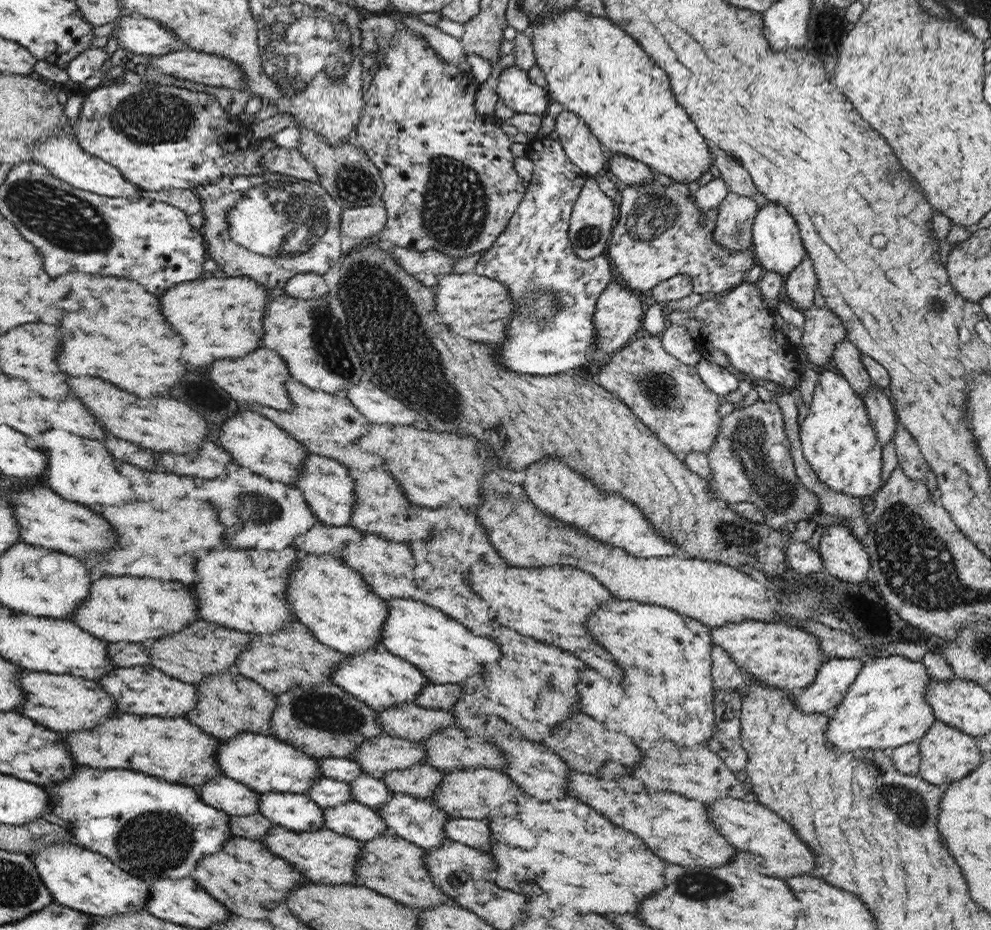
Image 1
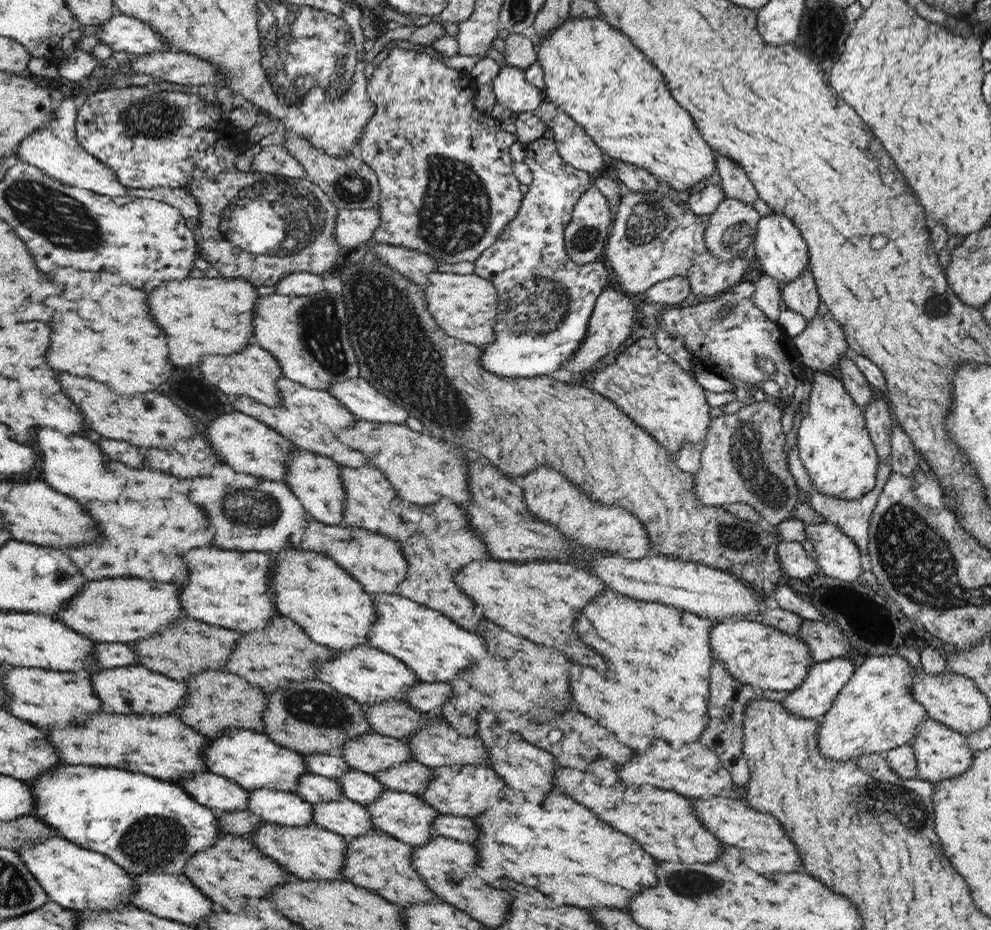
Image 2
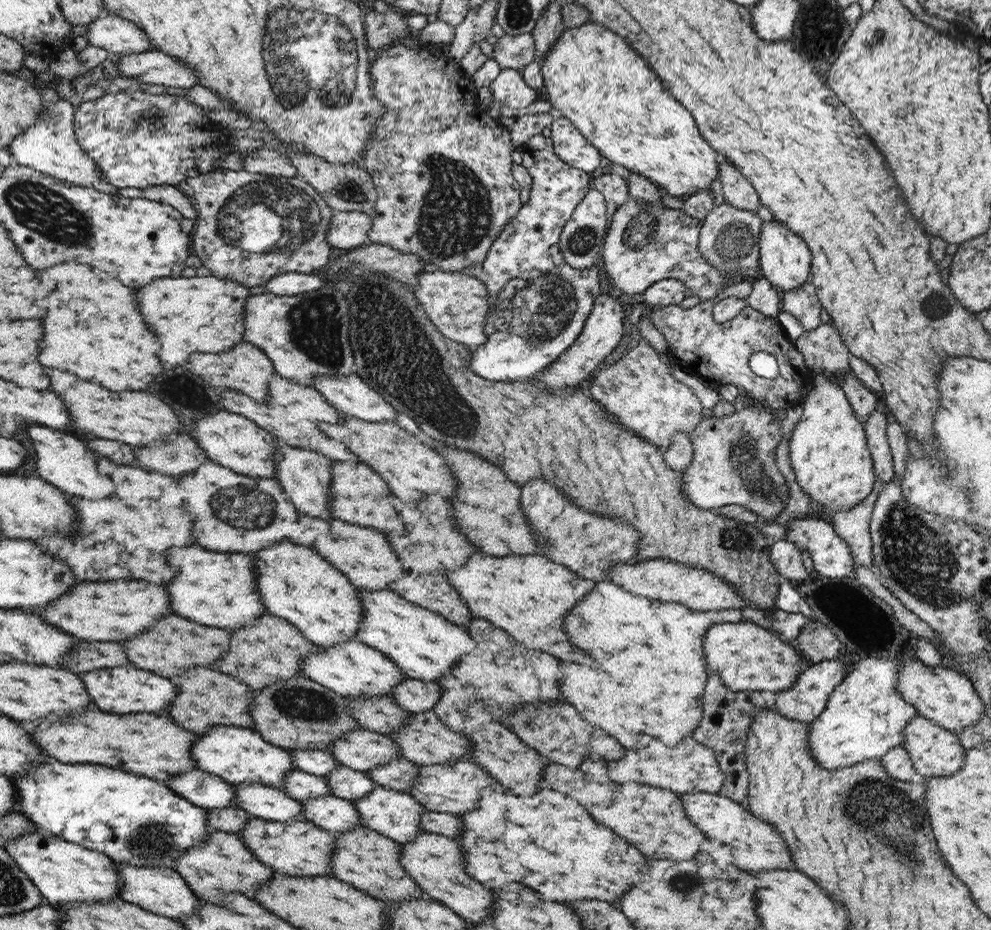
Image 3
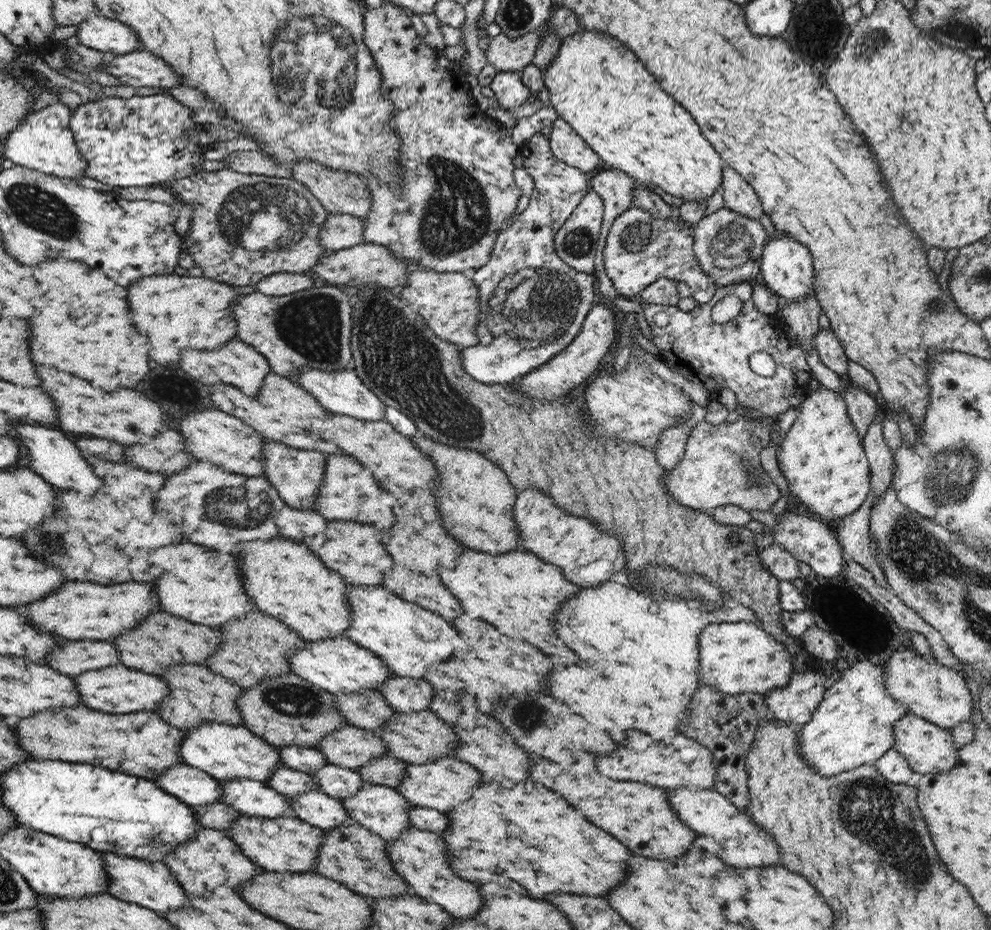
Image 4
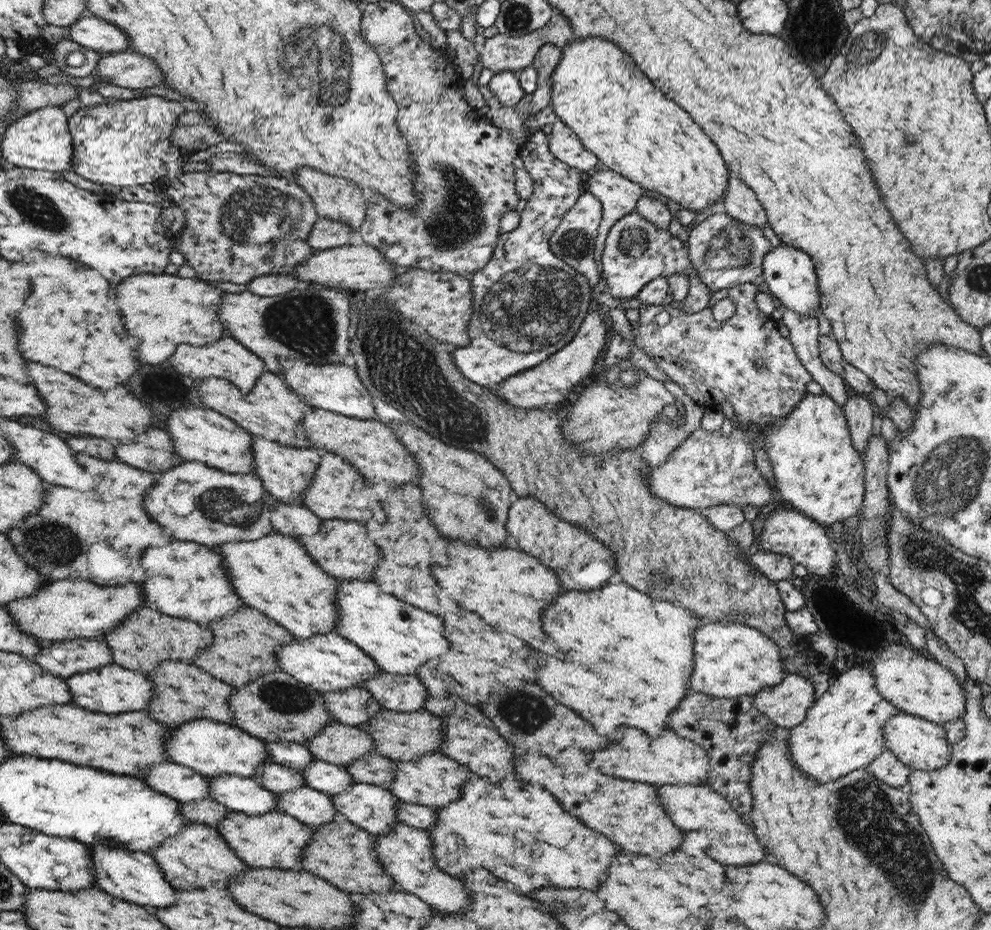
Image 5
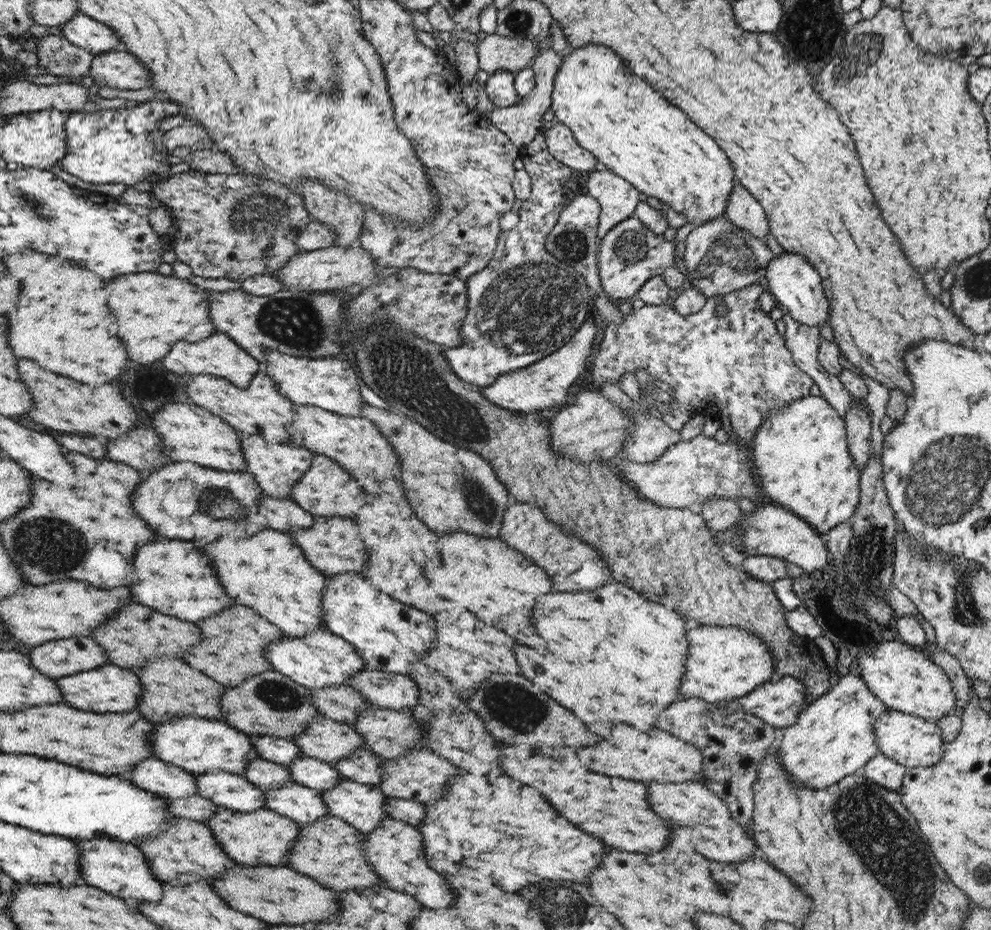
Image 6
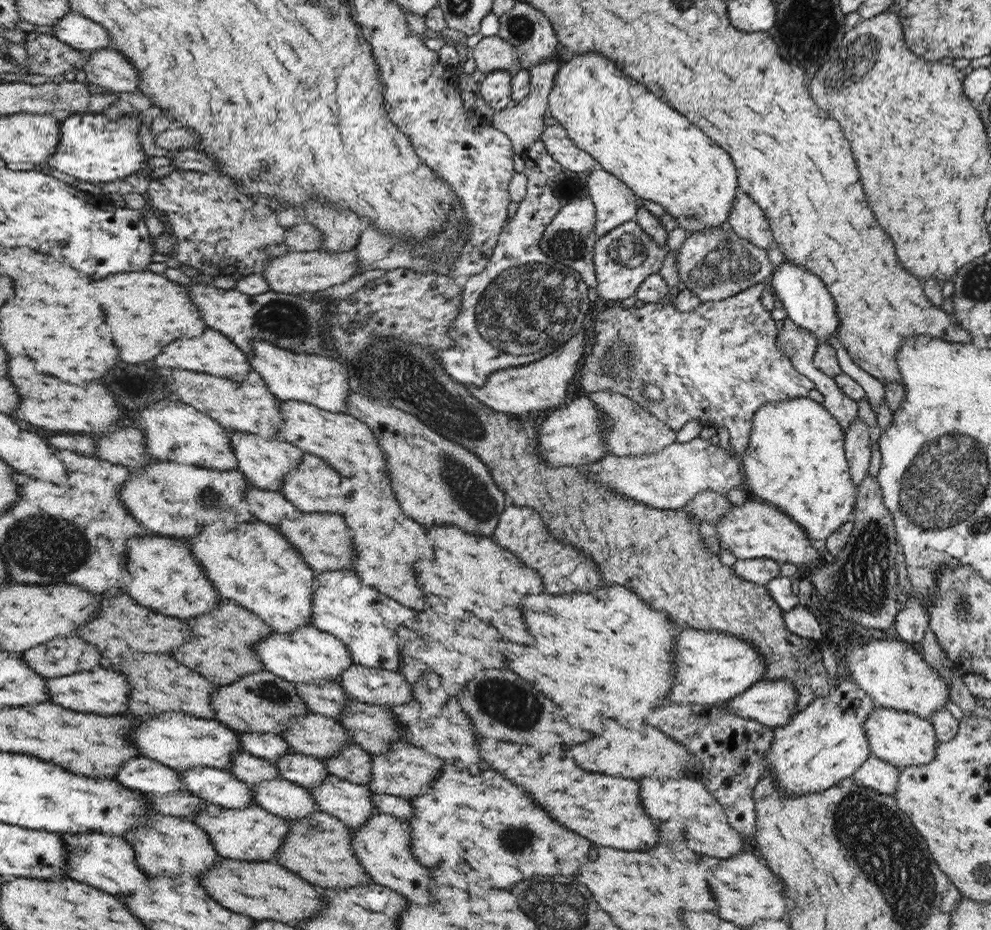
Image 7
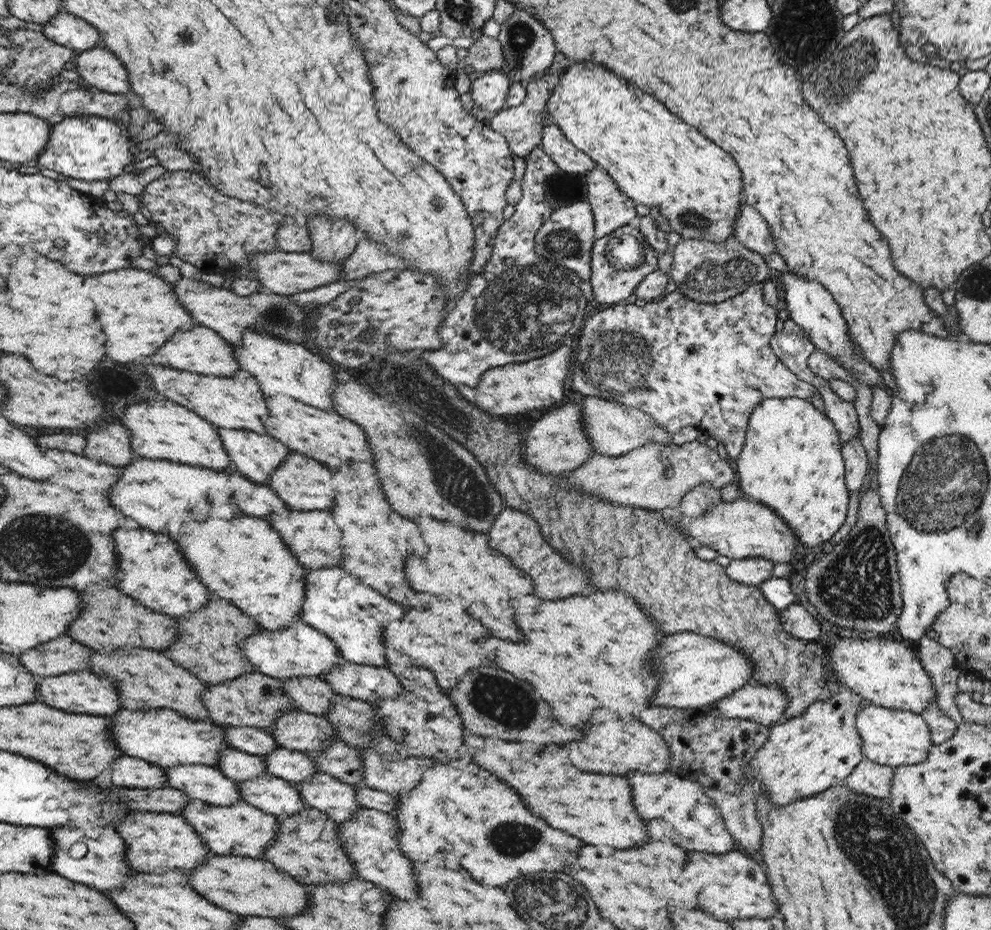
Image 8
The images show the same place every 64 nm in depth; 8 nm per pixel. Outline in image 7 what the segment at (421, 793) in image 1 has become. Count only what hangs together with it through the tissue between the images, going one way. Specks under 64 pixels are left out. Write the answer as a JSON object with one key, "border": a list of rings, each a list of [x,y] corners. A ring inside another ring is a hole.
{"border":[[[352,742],[344,745],[334,757],[322,759],[331,776],[338,776],[354,784],[366,785],[372,779],[372,756]]]}

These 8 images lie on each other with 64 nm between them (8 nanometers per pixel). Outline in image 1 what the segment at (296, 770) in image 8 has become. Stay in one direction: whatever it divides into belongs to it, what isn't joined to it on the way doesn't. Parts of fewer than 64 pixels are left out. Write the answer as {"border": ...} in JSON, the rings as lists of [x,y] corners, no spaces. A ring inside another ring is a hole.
{"border":[[[360,773],[356,779],[349,782],[352,796],[356,802],[364,806],[379,807],[390,799],[390,790],[378,775]]]}

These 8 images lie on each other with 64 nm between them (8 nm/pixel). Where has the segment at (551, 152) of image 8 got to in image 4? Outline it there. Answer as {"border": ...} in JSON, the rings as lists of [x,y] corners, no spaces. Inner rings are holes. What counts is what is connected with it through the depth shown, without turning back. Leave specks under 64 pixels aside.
{"border":[[[563,118],[554,120],[548,140],[551,152],[568,166],[585,173],[599,170],[598,154],[584,143],[583,138]]]}

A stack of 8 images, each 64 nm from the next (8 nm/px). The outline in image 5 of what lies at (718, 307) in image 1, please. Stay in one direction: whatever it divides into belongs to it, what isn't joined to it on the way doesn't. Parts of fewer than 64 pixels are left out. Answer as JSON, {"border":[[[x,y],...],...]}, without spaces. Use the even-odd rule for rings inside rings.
{"border":[[[745,283],[732,289],[718,290],[712,293],[706,308],[698,312],[686,312],[672,305],[644,305],[640,308],[640,317],[636,326],[631,325],[630,338],[636,348],[644,350],[644,354],[668,376],[668,380],[675,382],[700,406],[716,410],[724,402],[730,402],[739,426],[771,424],[774,420],[787,415],[809,393],[806,389],[808,382],[812,382],[812,375],[798,360],[794,346],[788,338],[778,331],[777,321],[770,315],[764,314],[756,302],[758,293],[765,289],[762,283]],[[723,298],[730,298],[736,304],[736,313],[728,320],[717,321],[713,317],[713,306]],[[660,312],[668,312],[670,319],[664,326],[656,323],[656,316]],[[762,358],[766,362],[766,369],[756,366],[754,360]]]}

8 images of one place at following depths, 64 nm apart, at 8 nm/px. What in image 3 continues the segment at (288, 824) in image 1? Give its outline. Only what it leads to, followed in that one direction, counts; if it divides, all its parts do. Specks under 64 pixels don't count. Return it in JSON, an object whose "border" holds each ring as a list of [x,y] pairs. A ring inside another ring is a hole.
{"border":[[[262,783],[234,785],[236,807],[253,818],[286,822],[304,820],[302,801],[294,800],[283,790]]]}

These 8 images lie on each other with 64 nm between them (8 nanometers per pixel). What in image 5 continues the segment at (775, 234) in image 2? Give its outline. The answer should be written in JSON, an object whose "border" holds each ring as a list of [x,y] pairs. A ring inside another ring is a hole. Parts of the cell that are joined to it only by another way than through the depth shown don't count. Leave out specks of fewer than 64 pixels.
{"border":[[[784,242],[777,247],[772,246],[772,250],[764,256],[762,268],[761,283],[771,296],[776,296],[786,308],[794,310],[800,316],[821,316],[818,275],[814,262],[804,250]]]}

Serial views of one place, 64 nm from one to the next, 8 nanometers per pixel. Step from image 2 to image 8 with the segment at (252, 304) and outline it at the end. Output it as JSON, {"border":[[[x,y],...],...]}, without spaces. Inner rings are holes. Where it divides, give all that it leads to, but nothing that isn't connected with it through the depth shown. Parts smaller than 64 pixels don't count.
{"border":[[[118,269],[108,274],[86,276],[86,288],[94,292],[98,318],[102,318],[102,326],[106,326],[106,350],[110,350],[110,358],[118,362],[134,362],[138,356],[154,354],[176,330],[194,329],[197,320],[186,310],[186,306],[177,295],[172,294],[172,284],[165,282],[160,276],[147,270]]]}

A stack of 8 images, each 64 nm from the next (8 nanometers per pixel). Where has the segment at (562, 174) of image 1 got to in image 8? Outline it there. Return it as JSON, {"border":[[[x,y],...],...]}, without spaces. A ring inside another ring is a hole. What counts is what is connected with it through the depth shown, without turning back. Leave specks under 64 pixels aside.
{"border":[[[541,146],[534,148],[525,157],[525,173],[521,178],[522,197],[515,204],[515,212],[509,220],[504,220],[490,255],[482,272],[475,273],[469,280],[462,294],[450,308],[448,315],[442,319],[438,334],[442,347],[422,351],[420,360],[434,370],[442,380],[456,386],[466,385],[474,388],[480,382],[480,377],[486,371],[510,363],[521,363],[540,358],[560,347],[569,344],[572,338],[580,334],[586,314],[586,300],[580,289],[580,276],[566,266],[559,265],[547,258],[542,258],[534,252],[534,237],[540,225],[548,221],[555,205],[550,204],[545,197],[544,183],[549,177],[560,172],[558,164],[542,151]]]}

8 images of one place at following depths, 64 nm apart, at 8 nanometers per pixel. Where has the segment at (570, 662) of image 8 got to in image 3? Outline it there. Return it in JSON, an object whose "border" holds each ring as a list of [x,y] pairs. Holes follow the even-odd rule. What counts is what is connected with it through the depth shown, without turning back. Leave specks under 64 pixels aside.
{"border":[[[599,581],[594,589],[588,591],[578,605],[566,613],[564,628],[570,638],[570,642],[580,648],[586,656],[600,662],[600,668],[608,672],[610,682],[602,684],[606,688],[604,700],[598,696],[596,700],[584,700],[572,696],[572,682],[562,682],[560,690],[564,692],[564,700],[574,704],[576,708],[590,706],[592,710],[578,710],[584,718],[588,718],[589,724],[603,729],[604,732],[615,736],[618,742],[626,749],[632,747],[632,736],[636,734],[648,734],[654,739],[662,740],[666,746],[674,746],[682,738],[692,736],[694,729],[702,719],[702,693],[706,687],[709,676],[706,666],[706,654],[704,654],[704,635],[714,624],[738,623],[736,609],[725,611],[695,611],[684,604],[654,600],[636,594],[632,594],[622,587],[618,587],[614,581]]]}

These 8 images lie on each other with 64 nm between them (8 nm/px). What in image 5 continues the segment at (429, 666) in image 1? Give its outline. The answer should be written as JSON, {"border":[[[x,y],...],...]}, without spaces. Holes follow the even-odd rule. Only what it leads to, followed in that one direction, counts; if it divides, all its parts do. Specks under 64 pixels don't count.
{"border":[[[338,579],[338,617],[334,633],[357,643],[376,662],[380,671],[399,675],[416,675],[430,659],[448,651],[440,616],[418,610],[396,596],[382,592],[378,585],[364,579]]]}

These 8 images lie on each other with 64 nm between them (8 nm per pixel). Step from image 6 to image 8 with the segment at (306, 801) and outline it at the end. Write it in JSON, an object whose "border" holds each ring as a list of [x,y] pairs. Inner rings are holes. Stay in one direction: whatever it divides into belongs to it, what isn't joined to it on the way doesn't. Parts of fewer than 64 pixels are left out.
{"border":[[[268,775],[252,777],[246,781],[237,781],[240,798],[258,810],[269,812],[273,816],[286,818],[310,808],[301,796],[301,791],[286,779]]]}

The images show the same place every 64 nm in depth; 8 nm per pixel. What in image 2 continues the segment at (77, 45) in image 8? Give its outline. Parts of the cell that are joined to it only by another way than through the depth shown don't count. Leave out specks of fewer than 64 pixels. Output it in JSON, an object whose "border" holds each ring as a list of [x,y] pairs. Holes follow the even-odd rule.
{"border":[[[115,14],[109,20],[99,25],[100,30],[95,36],[100,39],[101,45],[108,46],[113,52],[129,52],[140,55],[150,54],[158,51],[168,51],[165,39],[161,38],[149,24],[142,23],[140,19],[134,19],[127,15]]]}

